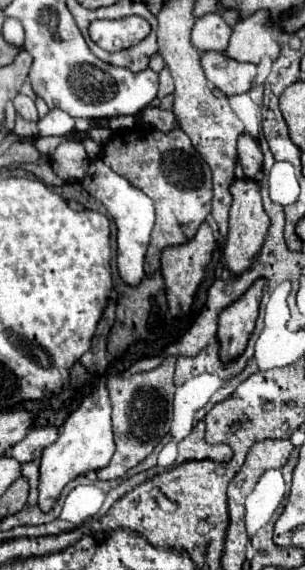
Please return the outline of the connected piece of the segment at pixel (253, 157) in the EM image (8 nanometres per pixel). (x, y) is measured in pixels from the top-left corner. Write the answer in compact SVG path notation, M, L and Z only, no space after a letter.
M243 133L237 143L237 157L241 161L245 177L255 179L257 173L261 171L261 165L263 165L263 153L261 153L257 139L253 139L249 133Z

